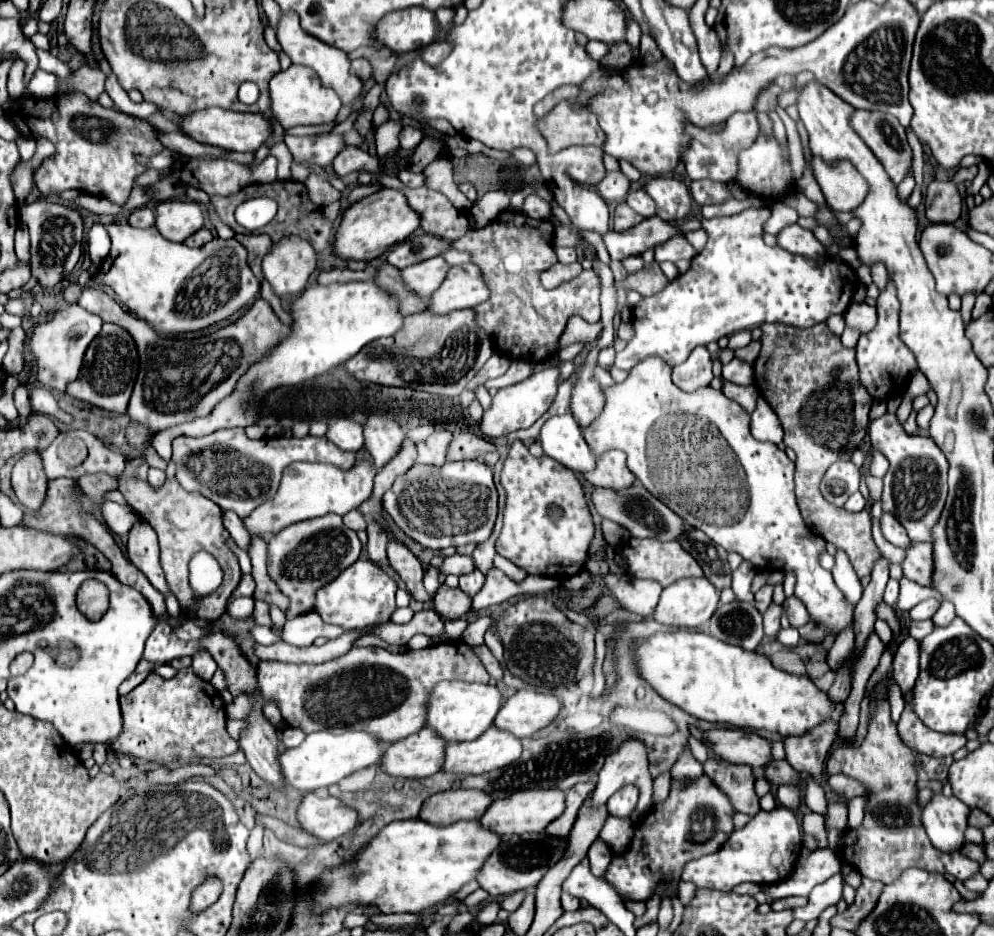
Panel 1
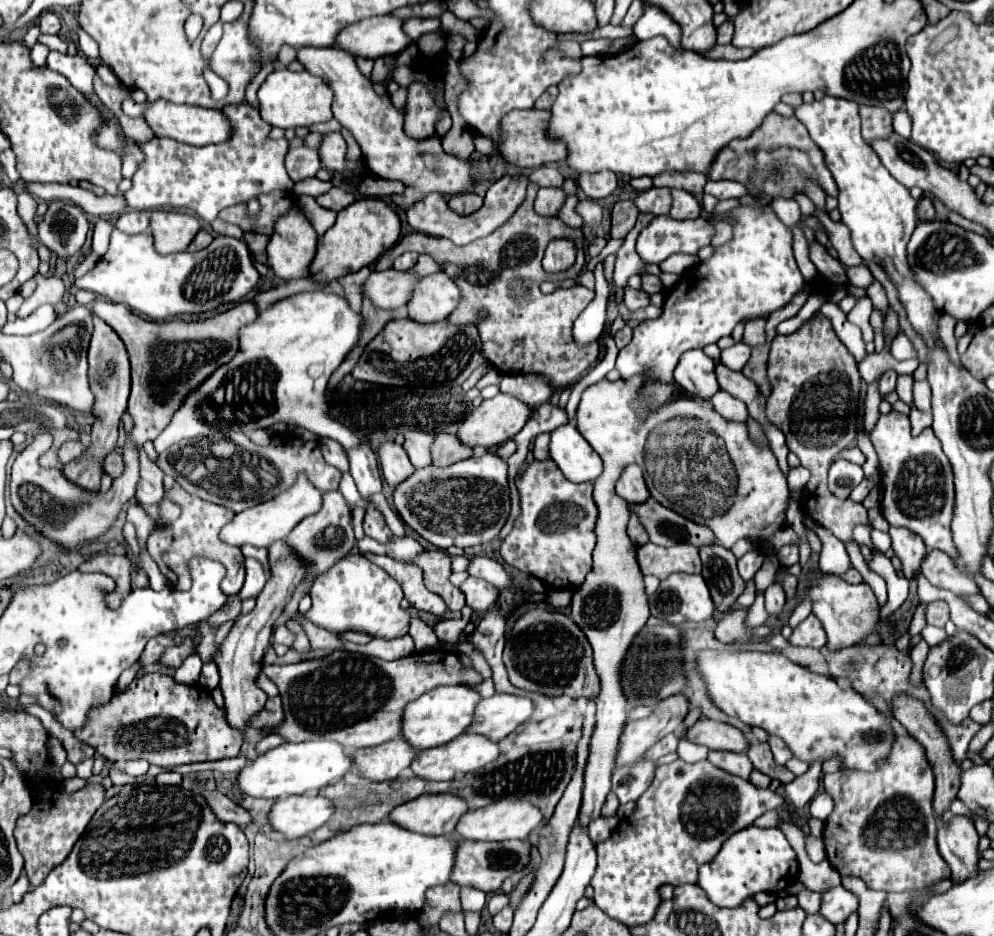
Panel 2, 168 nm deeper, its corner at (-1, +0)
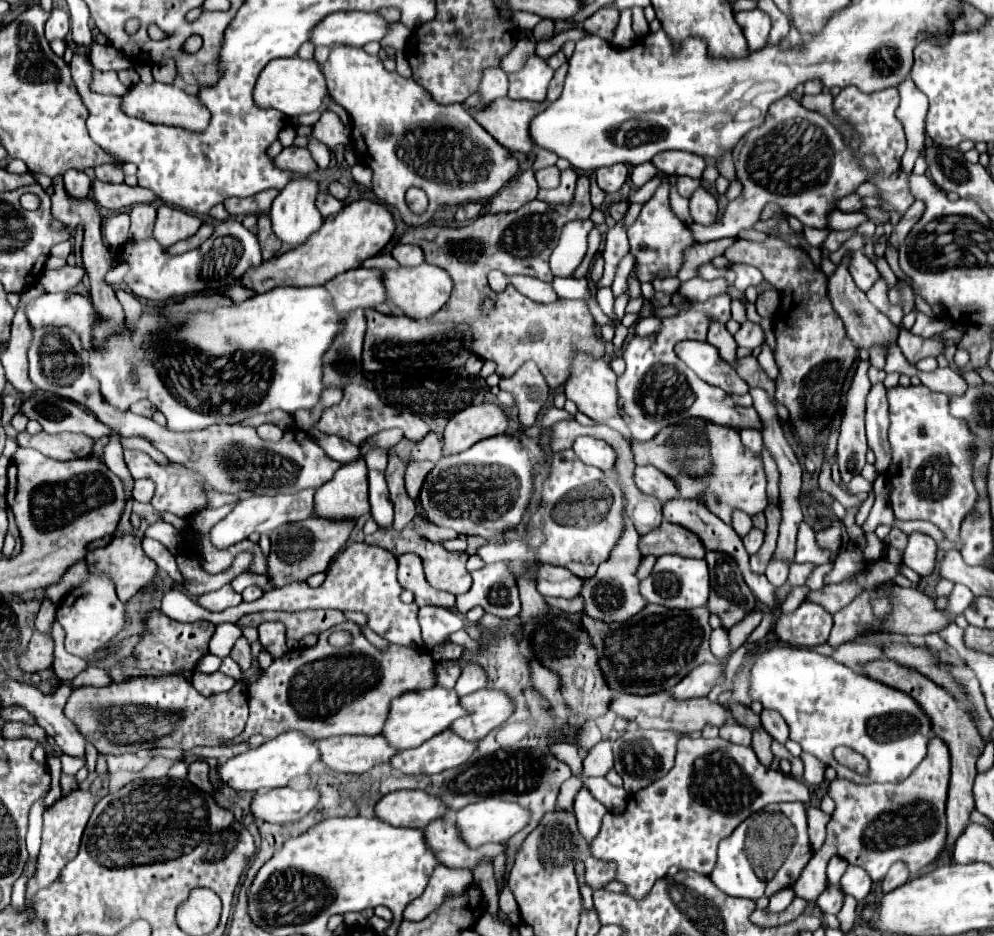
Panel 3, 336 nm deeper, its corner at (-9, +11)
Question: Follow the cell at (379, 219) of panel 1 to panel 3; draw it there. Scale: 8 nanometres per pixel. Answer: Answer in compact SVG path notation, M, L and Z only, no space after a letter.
M356 200L342 208L338 214L324 218L324 224L306 244L292 248L272 260L262 262L258 268L250 268L242 276L240 284L252 292L268 292L276 286L322 286L334 276L362 266L366 258L376 256L394 234L394 218L388 208L376 200Z

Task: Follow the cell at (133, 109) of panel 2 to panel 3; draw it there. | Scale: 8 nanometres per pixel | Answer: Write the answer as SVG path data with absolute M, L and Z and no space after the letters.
M92 68L92 72L94 72L94 80L90 82L90 86L94 88L94 92L100 92L100 94L116 94L116 96L124 96L126 94L128 88L118 80L118 74L114 70L102 72L102 70Z

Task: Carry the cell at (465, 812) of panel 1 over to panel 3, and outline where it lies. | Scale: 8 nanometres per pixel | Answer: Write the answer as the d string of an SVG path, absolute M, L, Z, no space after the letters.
M398 790L382 796L374 806L374 816L394 826L424 828L430 820L442 818L448 808L438 796L422 790Z

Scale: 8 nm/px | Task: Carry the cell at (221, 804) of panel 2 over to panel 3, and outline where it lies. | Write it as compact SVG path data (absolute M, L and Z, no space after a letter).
M196 760L188 766L188 780L206 792L212 790L212 784L208 782L208 764L204 760Z

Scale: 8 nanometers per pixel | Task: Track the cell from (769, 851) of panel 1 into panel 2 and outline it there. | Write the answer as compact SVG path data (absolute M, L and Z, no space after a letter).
M746 827L734 833L720 849L714 861L698 869L698 885L718 907L736 907L758 891L778 893L798 881L798 859L788 839L778 829Z

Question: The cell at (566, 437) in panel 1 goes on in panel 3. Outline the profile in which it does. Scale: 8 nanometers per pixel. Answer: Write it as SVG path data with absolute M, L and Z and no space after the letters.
M580 436L576 438L572 450L576 452L576 456L586 462L588 466L596 466L602 472L610 472L614 468L616 462L616 452L610 444L606 444L604 440L598 438L590 438L590 436Z

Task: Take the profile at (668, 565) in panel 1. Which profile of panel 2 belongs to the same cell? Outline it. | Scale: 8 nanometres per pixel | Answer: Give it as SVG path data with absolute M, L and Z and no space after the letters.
M646 543L638 547L638 563L644 575L666 579L672 573L700 573L698 549L688 543L674 547L658 547Z

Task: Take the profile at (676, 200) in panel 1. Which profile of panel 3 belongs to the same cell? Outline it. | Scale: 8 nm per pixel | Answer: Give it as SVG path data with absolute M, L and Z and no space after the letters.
M698 188L690 198L690 216L696 224L714 224L718 216L718 204L710 192L704 188Z

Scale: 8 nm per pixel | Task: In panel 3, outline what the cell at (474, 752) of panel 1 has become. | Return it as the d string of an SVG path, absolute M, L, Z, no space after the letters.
M450 730L440 736L432 736L418 748L402 750L390 758L390 766L408 776L418 774L438 774L448 768L464 764L470 754L476 750L476 742L468 742L460 736L454 736Z

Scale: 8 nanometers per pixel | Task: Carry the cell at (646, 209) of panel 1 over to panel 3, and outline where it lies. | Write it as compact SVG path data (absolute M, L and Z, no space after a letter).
M680 176L680 178L678 178L678 192L680 192L680 196L684 196L684 198L690 198L692 192L694 192L696 188L700 188L700 186L702 186L702 180L694 180L694 178L690 178L690 176Z

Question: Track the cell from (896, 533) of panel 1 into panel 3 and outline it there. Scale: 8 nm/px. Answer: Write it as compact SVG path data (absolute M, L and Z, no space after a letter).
M912 532L904 552L904 564L916 570L920 576L932 574L936 566L936 542L926 534Z

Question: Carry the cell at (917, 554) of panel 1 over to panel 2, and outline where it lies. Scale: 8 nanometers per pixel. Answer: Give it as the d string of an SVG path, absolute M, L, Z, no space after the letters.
M930 549L920 565L922 575L940 589L948 589L952 593L978 593L978 585L972 579L966 579L964 575L958 573L958 569L954 567L954 561L950 555L942 553L942 551L934 551Z

